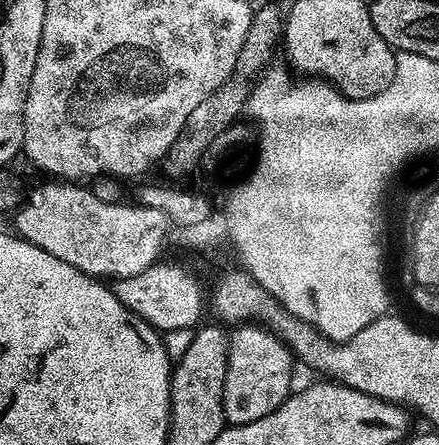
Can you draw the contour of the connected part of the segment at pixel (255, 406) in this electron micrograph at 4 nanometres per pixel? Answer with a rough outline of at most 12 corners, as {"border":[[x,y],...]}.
{"border":[[256,323],[233,328],[224,420],[270,415],[293,392],[292,350]]}

